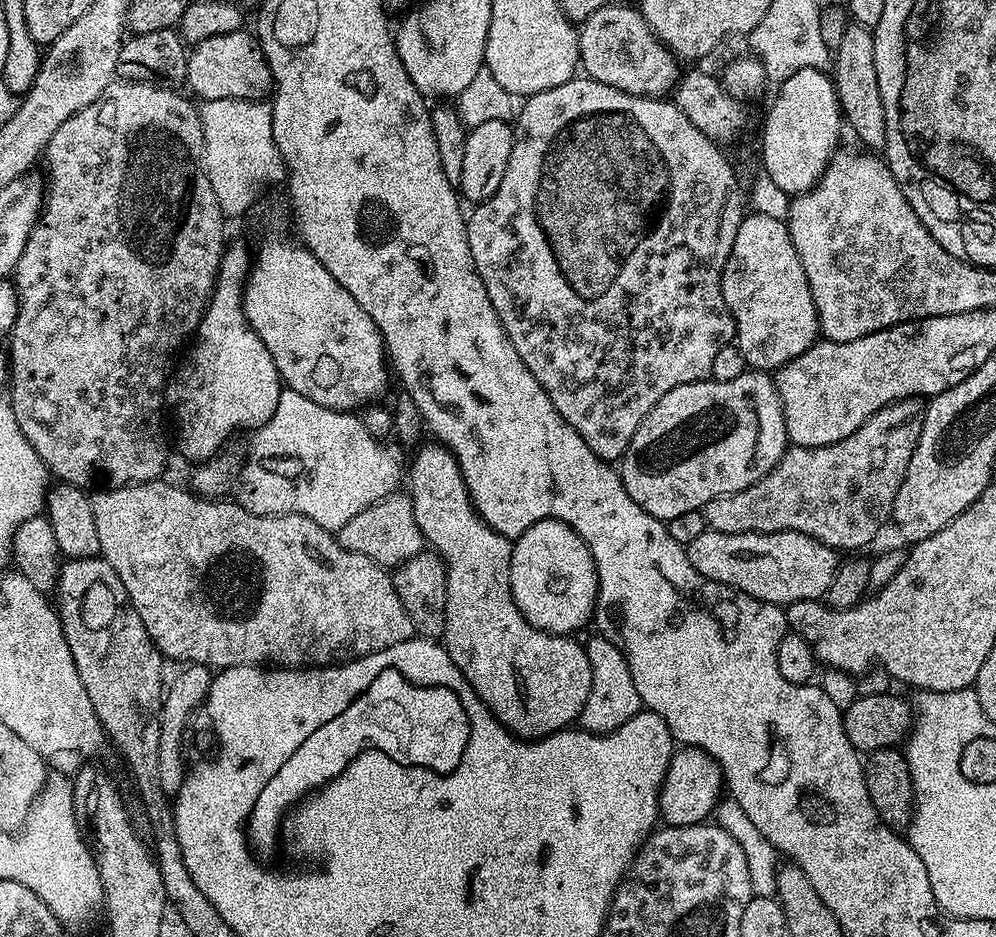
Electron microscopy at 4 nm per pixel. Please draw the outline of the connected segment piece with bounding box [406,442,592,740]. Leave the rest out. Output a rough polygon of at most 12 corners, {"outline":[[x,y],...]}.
{"outline":[[415,449],[414,522],[448,569],[443,646],[513,736],[579,721],[588,649],[511,594],[513,541],[452,451]]}

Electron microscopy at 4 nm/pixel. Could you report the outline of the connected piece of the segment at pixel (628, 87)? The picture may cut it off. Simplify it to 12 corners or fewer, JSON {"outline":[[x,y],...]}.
{"outline":[[639,7],[579,25],[580,64],[626,94],[667,97],[681,61]]}

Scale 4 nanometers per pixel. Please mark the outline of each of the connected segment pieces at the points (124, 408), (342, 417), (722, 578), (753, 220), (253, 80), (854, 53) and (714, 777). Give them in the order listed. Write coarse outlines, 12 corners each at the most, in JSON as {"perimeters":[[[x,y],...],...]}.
{"perimeters":[[[199,107],[44,150],[10,403],[57,481],[159,480],[226,217]],[[289,388],[234,484],[250,514],[336,534],[406,452]],[[706,530],[698,574],[763,604],[820,600],[837,549],[801,532]],[[783,220],[738,226],[722,294],[749,369],[820,336]],[[218,34],[188,53],[201,101],[273,91],[260,42]],[[849,23],[830,75],[843,123],[886,146],[886,110],[869,29]],[[673,751],[659,819],[674,828],[715,813],[724,776],[710,754]]]}

